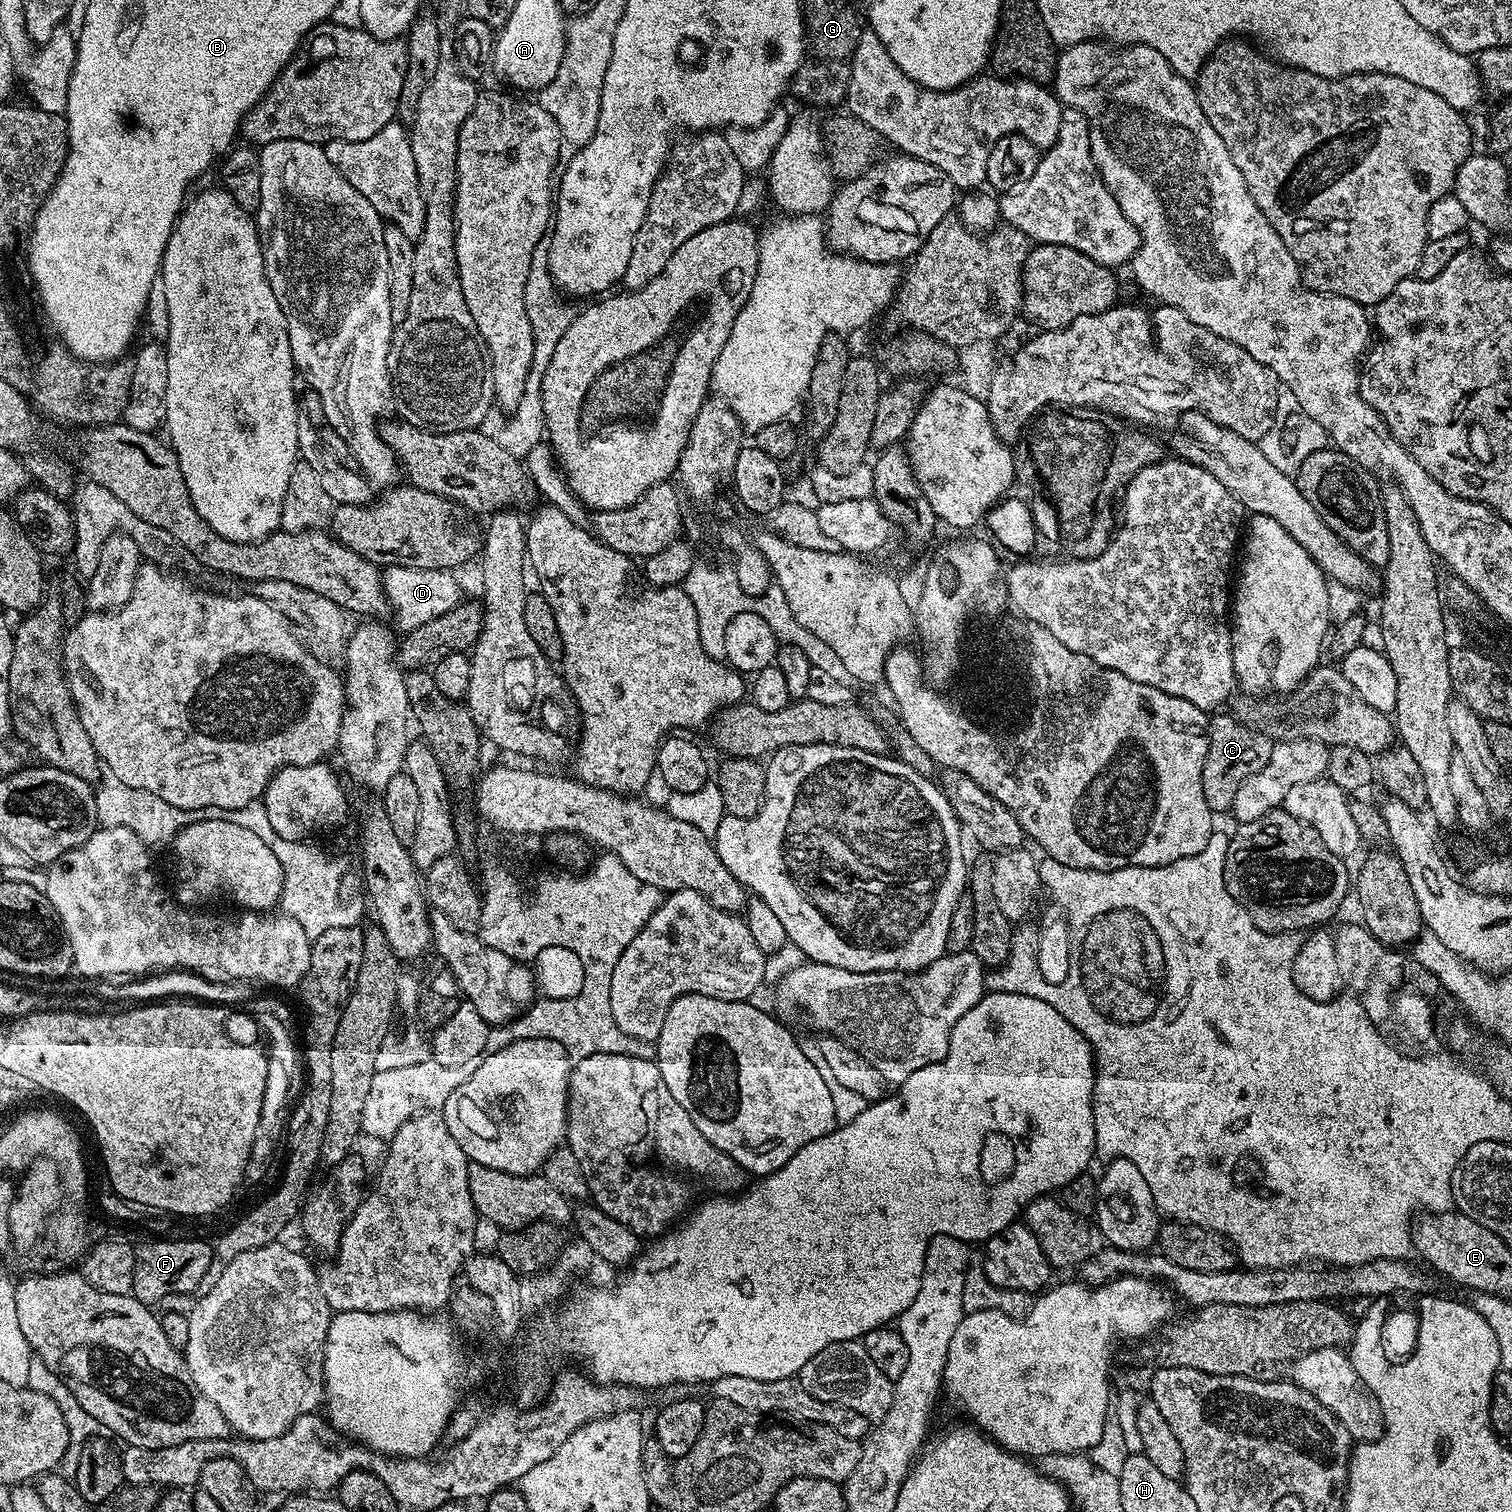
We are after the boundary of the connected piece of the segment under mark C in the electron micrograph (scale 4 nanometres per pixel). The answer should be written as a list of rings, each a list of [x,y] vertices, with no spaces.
[[[1235,715],[1211,717],[1208,726],[1208,753],[1202,766],[1202,794],[1206,794],[1206,802],[1213,813],[1227,813],[1234,802],[1234,796],[1241,784],[1250,773],[1257,771],[1266,762],[1270,762],[1273,739],[1264,733],[1244,724]]]

